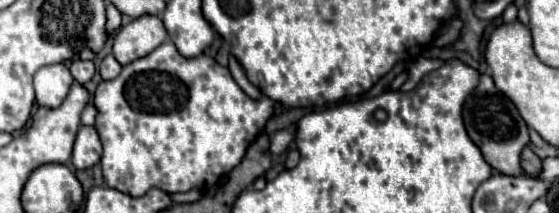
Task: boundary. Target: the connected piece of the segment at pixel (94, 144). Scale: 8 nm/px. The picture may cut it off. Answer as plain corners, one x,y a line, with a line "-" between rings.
81,126
73,146
73,164
77,170
93,168
101,160
101,140
93,126

